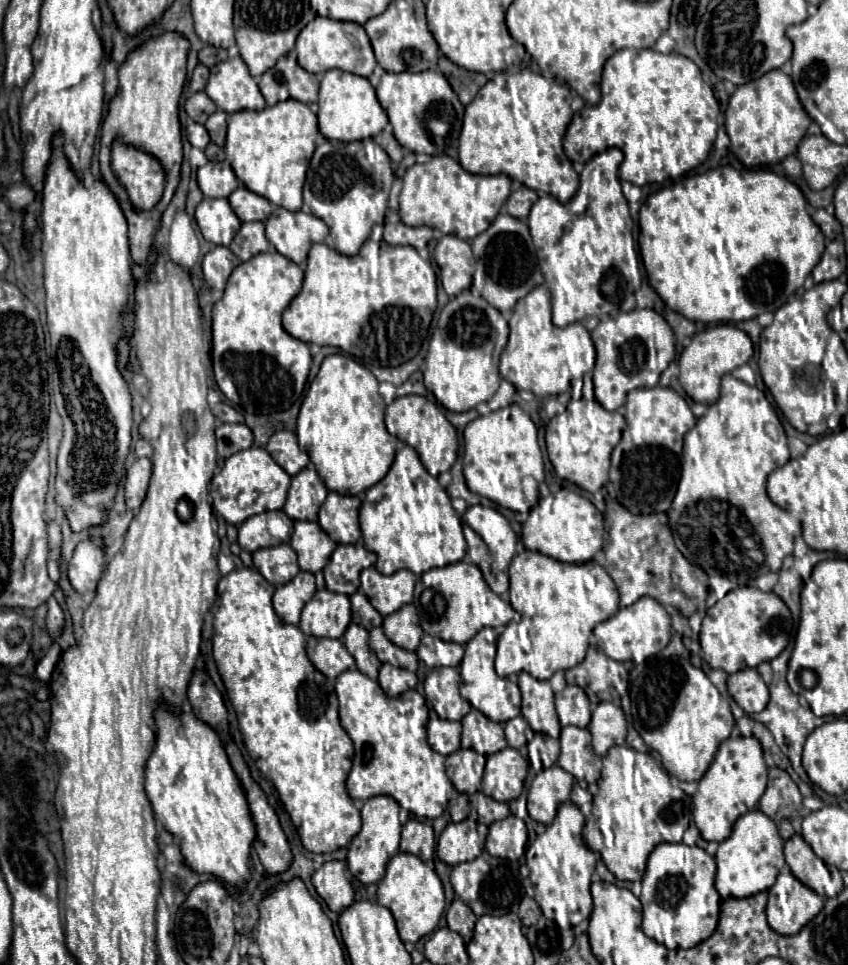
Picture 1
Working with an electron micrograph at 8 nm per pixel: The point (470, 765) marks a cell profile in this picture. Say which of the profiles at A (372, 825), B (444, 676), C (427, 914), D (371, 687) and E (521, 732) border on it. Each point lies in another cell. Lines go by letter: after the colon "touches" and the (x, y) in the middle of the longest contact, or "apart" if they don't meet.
A: apart
B: apart
C: apart
D: touches (448, 775)
E: apart

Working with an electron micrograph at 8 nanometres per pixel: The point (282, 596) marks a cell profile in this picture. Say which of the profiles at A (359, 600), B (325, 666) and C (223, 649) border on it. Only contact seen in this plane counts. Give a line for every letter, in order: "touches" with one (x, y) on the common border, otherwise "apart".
A: apart
B: apart
C: touches (278, 614)

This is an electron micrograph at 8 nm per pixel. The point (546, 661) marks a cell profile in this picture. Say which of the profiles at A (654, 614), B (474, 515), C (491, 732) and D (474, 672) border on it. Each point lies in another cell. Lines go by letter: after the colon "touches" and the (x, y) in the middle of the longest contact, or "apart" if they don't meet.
A: touches (602, 621)
B: touches (508, 575)
C: apart
D: touches (495, 658)

